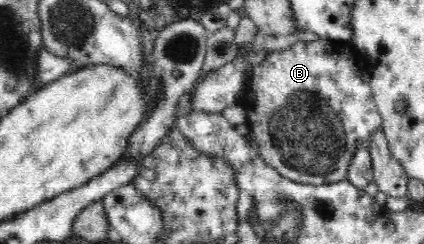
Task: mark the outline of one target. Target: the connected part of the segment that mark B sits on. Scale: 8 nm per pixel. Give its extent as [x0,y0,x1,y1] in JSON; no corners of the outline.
[238,39,383,185]

